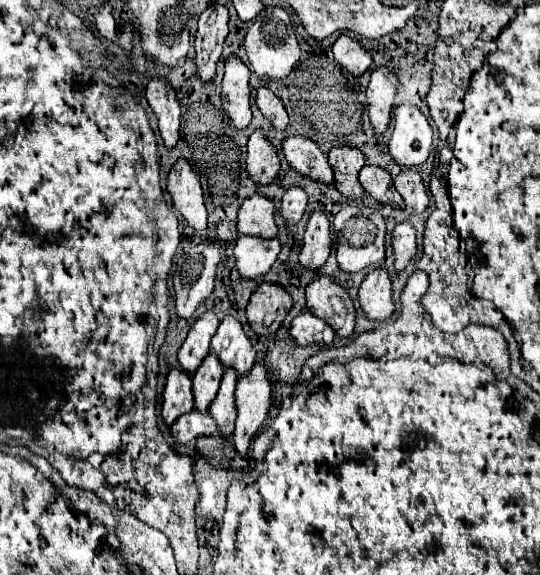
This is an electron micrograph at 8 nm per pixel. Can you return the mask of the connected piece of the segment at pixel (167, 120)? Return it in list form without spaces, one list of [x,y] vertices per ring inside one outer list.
[[[152,78],[146,86],[146,98],[158,116],[158,130],[168,148],[178,142],[180,128],[180,102],[176,98],[176,90],[164,78]]]

